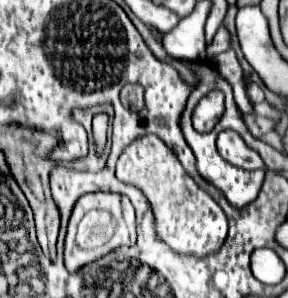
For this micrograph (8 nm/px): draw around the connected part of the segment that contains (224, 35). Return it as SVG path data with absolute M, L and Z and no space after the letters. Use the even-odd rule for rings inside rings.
M220 25L220 29L216 31L216 37L214 37L214 43L208 47L208 53L220 53L220 51L226 51L230 49L230 31L226 29L226 25Z

